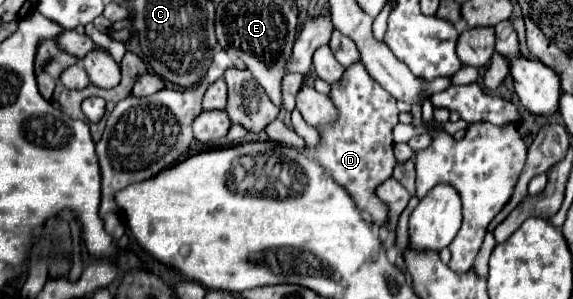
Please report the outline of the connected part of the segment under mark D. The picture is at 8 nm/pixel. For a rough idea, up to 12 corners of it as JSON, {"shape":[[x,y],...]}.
{"shape":[[372,78],[330,86],[334,124],[306,152],[388,224],[396,98]]}

